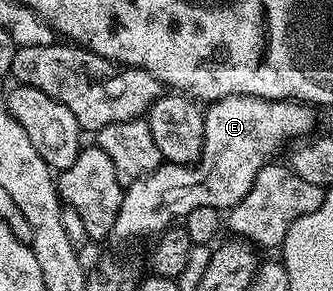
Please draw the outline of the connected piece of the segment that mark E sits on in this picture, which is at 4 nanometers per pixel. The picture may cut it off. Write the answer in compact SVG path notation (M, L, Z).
M231 95L212 102L204 110L205 126L201 157L191 165L172 165L163 163L147 176L130 182L122 192L119 214L116 216L112 238L129 241L139 237L156 236L164 229L170 228L176 219L183 219L195 207L211 207L218 211L228 211L241 202L251 191L255 175L270 160L272 153L284 150L290 143L300 142L314 132L317 117L314 106L299 101L264 101L261 97Z

